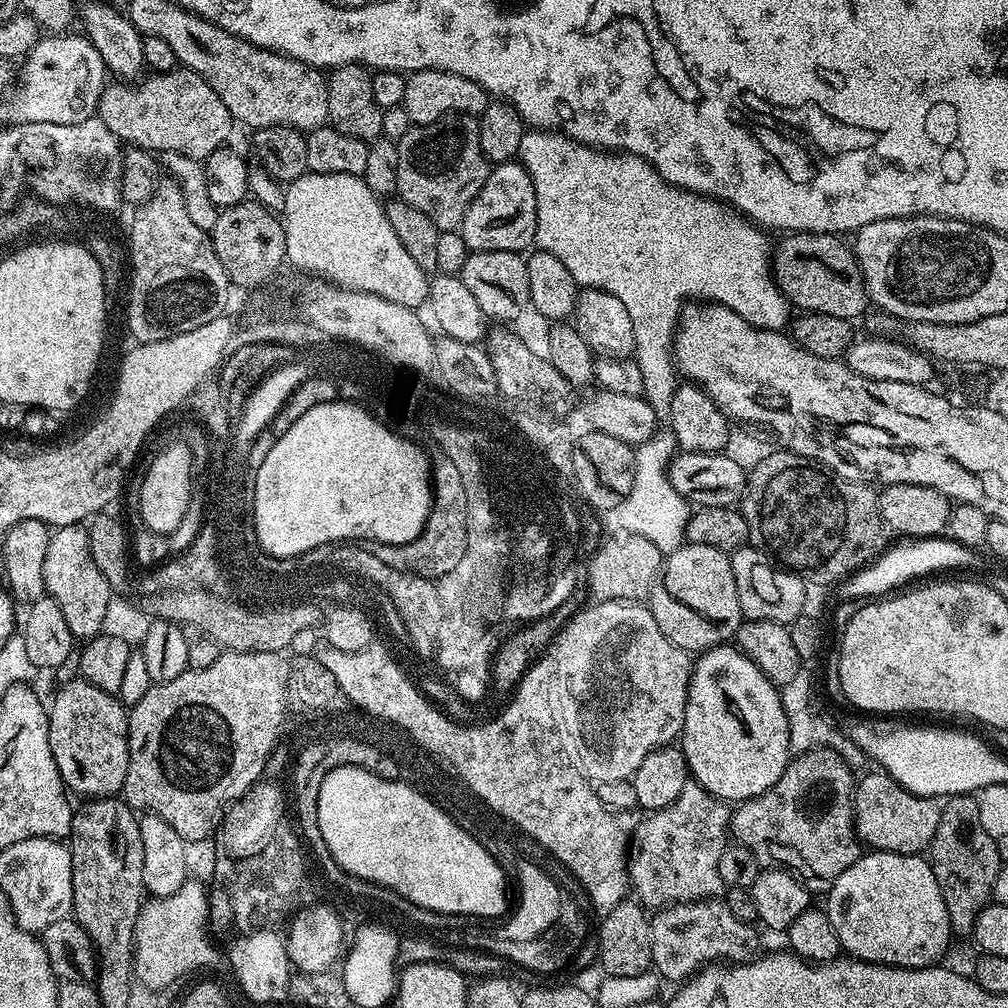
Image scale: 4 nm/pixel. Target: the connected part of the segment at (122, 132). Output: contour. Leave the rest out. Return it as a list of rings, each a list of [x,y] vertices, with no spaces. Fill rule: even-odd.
[[[180,66],[170,72],[145,75],[140,82],[137,88],[131,88],[128,82],[109,83],[100,96],[98,118],[119,141],[152,154],[177,152],[201,162],[223,149],[220,147],[234,127],[232,115],[226,110],[226,102],[197,72]]]

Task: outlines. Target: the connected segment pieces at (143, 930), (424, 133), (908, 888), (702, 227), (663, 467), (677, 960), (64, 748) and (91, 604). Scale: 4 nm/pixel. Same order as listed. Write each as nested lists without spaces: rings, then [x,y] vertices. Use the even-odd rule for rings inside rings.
[[[195,878],[185,881],[172,895],[150,898],[141,903],[133,940],[132,987],[136,992],[159,998],[162,991],[190,968],[213,962],[218,950],[214,948],[208,914],[207,889]]]
[[[454,112],[450,116],[438,118],[436,122],[429,124],[412,124],[411,128],[406,130],[400,140],[396,141],[396,149],[398,150],[398,178],[396,179],[396,192],[399,199],[405,200],[410,206],[414,206],[418,210],[422,210],[422,214],[426,214],[426,218],[430,218],[435,222],[441,233],[448,234],[448,231],[455,229],[460,221],[464,218],[464,212],[470,206],[470,202],[476,195],[480,193],[480,187],[486,182],[490,171],[490,162],[482,154],[482,146],[480,145],[480,121],[477,117],[468,115],[467,112]]]
[[[865,851],[850,867],[842,870],[842,874],[838,874],[836,880],[831,881],[830,888],[832,888],[832,893],[828,896],[828,904],[826,903],[830,926],[834,926],[834,934],[838,934],[840,947],[849,957],[865,960],[871,964],[890,964],[894,968],[930,968],[943,961],[945,953],[953,943],[954,935],[951,928],[950,914],[947,913],[942,890],[939,889],[938,882],[935,881],[934,870],[923,855],[904,856],[900,852]]]
[[[559,130],[525,131],[518,160],[519,163],[523,164],[534,182],[534,194],[536,195],[535,247],[554,254],[554,257],[558,258],[558,261],[562,262],[570,274],[573,275],[577,285],[583,286],[585,289],[599,288],[610,295],[614,295],[626,306],[630,314],[630,320],[633,323],[634,356],[640,365],[642,395],[645,400],[650,399],[651,396],[660,396],[660,414],[668,413],[678,387],[678,369],[674,363],[673,344],[676,325],[686,302],[725,304],[730,310],[734,310],[739,316],[752,321],[753,324],[773,330],[783,329],[789,323],[790,315],[788,316],[788,311],[790,311],[790,305],[784,299],[783,292],[777,288],[772,274],[770,261],[774,248],[771,243],[768,245],[769,233],[753,224],[751,220],[741,216],[735,207],[729,206],[711,196],[702,196],[698,192],[687,192],[684,188],[676,188],[672,184],[667,184],[665,188],[662,188],[660,184],[664,181],[663,178],[642,157],[629,156],[627,152],[601,150],[592,148],[588,144],[579,144],[577,140],[571,140],[569,136],[564,135]]]
[[[664,430],[651,436],[647,442],[637,445],[633,488],[625,495],[618,510],[618,520],[623,527],[621,529],[625,533],[642,536],[653,542],[663,555],[672,553],[683,544],[686,538],[685,527],[692,513],[691,503],[676,491],[667,476],[676,447],[678,448],[678,441],[675,435]]]
[[[718,898],[697,901],[693,906],[672,906],[659,911],[652,919],[651,956],[657,975],[665,981],[678,984],[687,981],[697,970],[710,963],[745,963],[760,951],[760,932],[757,925],[750,925],[743,917],[736,916],[727,903]]]
[[[83,678],[65,679],[60,686],[47,710],[50,750],[65,789],[84,796],[80,798],[115,797],[123,789],[128,769],[128,712],[125,705],[113,693],[98,690],[98,686]]]
[[[80,524],[62,526],[49,535],[46,562],[42,562],[42,574],[44,591],[54,598],[58,610],[62,610],[62,618],[66,618],[66,626],[70,626],[73,637],[99,636],[100,617],[104,617],[106,602],[112,595],[113,589],[108,587],[102,570],[94,566],[88,549],[88,534]]]

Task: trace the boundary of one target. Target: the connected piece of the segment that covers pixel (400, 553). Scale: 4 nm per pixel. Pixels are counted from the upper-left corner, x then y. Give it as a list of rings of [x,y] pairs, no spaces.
[[[440,472],[440,480],[432,490],[432,509],[428,515],[426,526],[418,538],[405,544],[389,543],[376,549],[375,559],[384,568],[394,567],[400,572],[421,573],[428,576],[445,574],[452,564],[458,560],[458,544],[460,544],[460,508],[456,504],[456,476],[452,472]]]

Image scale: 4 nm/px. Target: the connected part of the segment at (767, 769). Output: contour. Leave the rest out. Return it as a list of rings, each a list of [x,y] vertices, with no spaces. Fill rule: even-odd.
[[[728,642],[716,644],[695,657],[692,681],[688,683],[682,747],[691,779],[725,802],[760,796],[782,778],[790,759],[788,750],[793,747],[782,692],[739,647]]]

